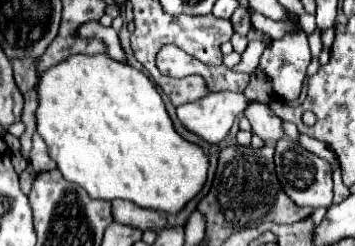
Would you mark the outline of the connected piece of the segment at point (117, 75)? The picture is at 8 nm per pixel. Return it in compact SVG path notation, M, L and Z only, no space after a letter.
M98 53L98 55L70 55L68 59L64 59L62 63L48 67L46 71L42 71L40 75L40 83L36 87L38 91L38 109L36 109L36 131L40 133L40 137L44 139L44 143L48 145L48 155L56 161L58 171L62 173L62 177L70 183L78 183L92 199L104 199L104 201L112 201L112 199L128 199L140 207L146 209L154 209L154 211L166 211L166 213L178 213L204 185L206 181L206 173L208 173L208 157L204 155L204 151L188 141L184 141L172 127L172 121L166 113L166 107L162 103L160 93L156 91L154 83L136 67L110 59L106 53Z

